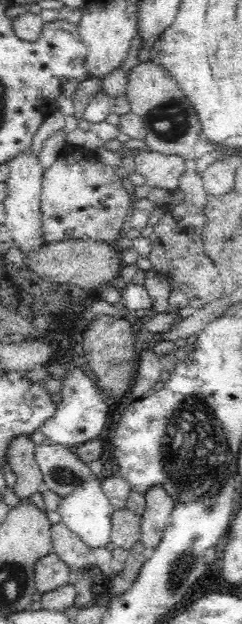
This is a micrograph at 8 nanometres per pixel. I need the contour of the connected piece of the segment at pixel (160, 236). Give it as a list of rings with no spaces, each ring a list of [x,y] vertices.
[[[191,169],[181,174],[179,188],[185,192],[193,190],[196,201],[181,208],[175,206],[153,226],[154,231],[149,237],[151,254],[148,259],[153,270],[167,277],[173,289],[179,289],[187,295],[191,308],[203,309],[224,293],[224,284],[219,271],[203,247],[203,230],[207,224],[207,215],[203,212],[203,208],[207,202],[207,193],[203,190],[202,175]]]

